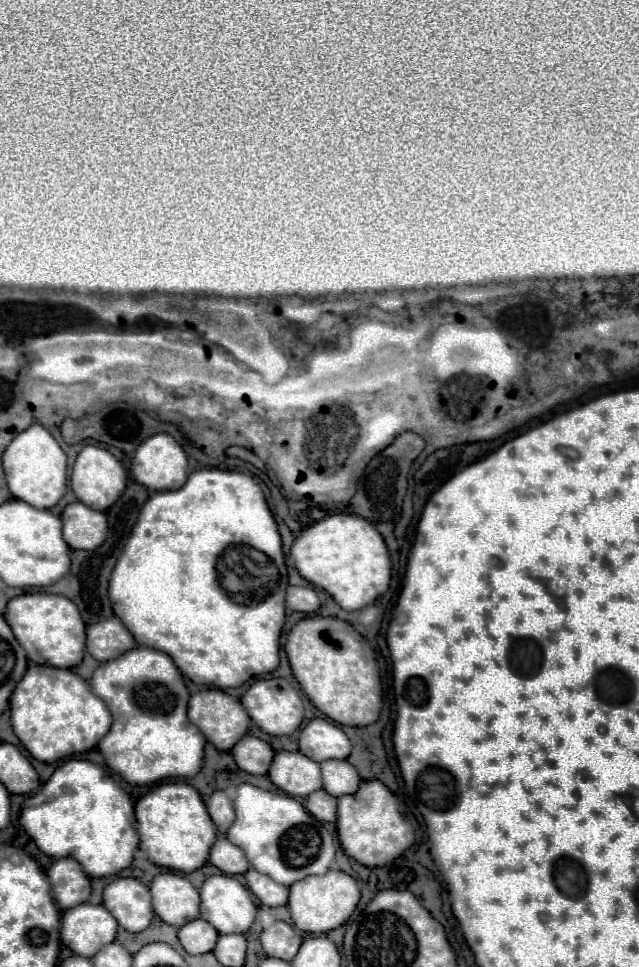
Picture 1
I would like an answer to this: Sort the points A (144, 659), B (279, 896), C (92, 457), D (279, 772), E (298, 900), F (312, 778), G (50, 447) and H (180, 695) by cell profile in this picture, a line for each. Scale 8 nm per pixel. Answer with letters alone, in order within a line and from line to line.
A H
B
C
D F
E
G

